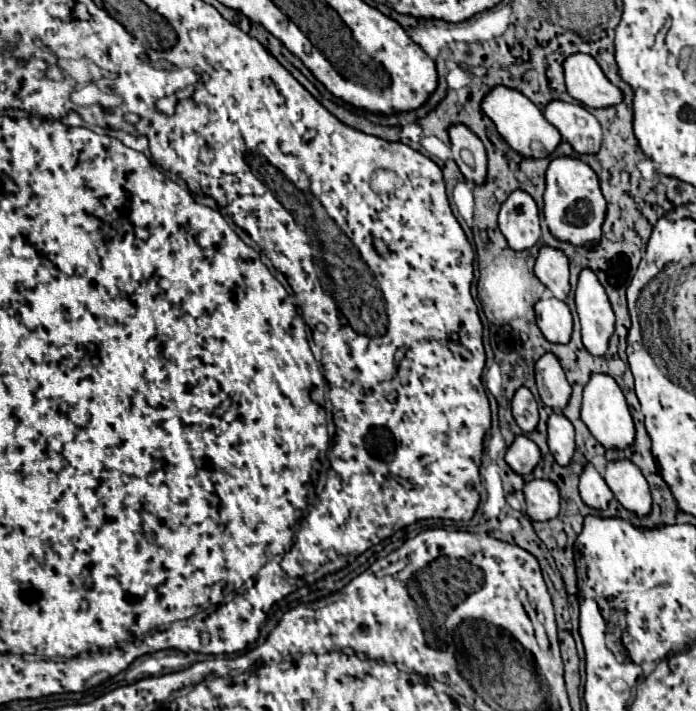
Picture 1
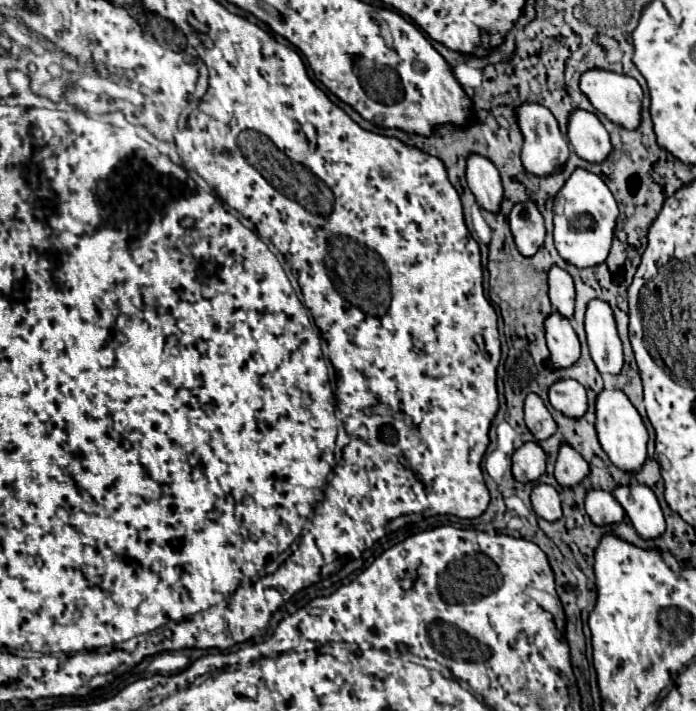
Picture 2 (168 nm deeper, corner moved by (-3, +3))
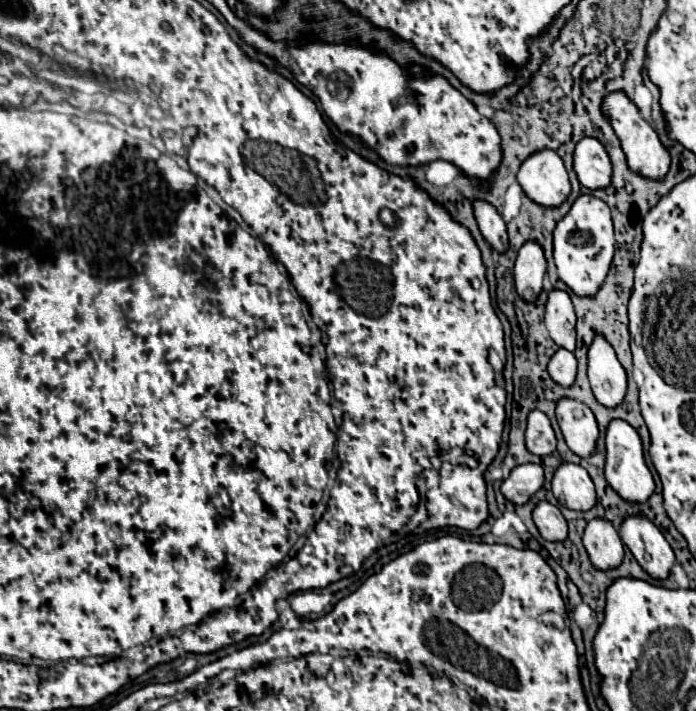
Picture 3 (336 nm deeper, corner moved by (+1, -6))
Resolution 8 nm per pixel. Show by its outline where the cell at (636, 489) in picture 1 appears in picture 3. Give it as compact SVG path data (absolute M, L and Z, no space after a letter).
M634 514L624 518L618 530L622 542L632 550L638 564L652 578L666 578L672 564L676 562L674 552L658 526L654 526L642 514Z

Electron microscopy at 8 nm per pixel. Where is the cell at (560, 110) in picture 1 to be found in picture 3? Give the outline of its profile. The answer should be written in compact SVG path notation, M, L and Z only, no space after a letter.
M582 138L574 150L574 172L582 186L606 188L610 186L612 166L606 148L596 138Z

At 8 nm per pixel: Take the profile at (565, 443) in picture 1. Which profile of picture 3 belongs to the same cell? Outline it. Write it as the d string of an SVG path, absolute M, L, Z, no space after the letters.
M560 464L552 478L552 494L570 510L590 510L596 504L594 484L588 472L578 464Z

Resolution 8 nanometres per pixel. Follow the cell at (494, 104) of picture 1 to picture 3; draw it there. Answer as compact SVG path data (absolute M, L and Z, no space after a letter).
M554 150L530 154L518 170L518 184L530 200L542 206L560 206L570 194L568 172Z

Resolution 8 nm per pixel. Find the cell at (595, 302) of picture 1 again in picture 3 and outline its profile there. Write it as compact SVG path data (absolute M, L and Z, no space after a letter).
M594 334L588 348L588 380L600 404L618 406L624 400L626 372L612 350L612 344L602 334Z

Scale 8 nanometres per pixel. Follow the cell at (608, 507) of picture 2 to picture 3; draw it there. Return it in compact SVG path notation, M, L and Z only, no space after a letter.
M592 518L582 540L592 564L600 570L616 568L624 558L624 546L618 530L612 526L612 522L604 522L604 518Z

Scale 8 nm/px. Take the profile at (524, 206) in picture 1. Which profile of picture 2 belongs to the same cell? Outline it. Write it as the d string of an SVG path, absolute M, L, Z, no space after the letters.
M534 201L516 203L510 213L510 227L514 233L514 241L518 251L524 257L532 257L544 245L544 219L536 209Z

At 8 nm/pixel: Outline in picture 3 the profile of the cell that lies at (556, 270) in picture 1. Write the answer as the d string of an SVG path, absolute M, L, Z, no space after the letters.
M548 290L548 302L546 302L546 316L544 316L546 328L552 336L552 340L566 348L576 348L576 314L570 296L564 290Z

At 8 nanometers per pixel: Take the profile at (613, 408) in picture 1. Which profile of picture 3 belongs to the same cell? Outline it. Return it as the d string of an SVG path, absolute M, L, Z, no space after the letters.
M614 418L606 428L606 480L628 502L646 502L654 492L654 478L644 462L642 440L638 432L624 420Z

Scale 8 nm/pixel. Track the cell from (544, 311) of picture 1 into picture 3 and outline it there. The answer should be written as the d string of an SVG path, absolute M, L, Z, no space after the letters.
M558 348L548 362L548 374L560 386L570 386L576 378L576 356L570 350Z

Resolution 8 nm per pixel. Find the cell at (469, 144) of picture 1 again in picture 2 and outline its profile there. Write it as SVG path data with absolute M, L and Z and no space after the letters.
M476 155L468 157L466 179L468 179L470 191L476 197L476 203L490 213L498 213L504 191L494 163L488 161L486 157L476 157Z

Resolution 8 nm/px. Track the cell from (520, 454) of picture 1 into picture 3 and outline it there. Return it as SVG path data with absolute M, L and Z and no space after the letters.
M520 464L502 482L502 494L514 502L524 504L532 494L536 494L544 484L544 470L540 464Z

